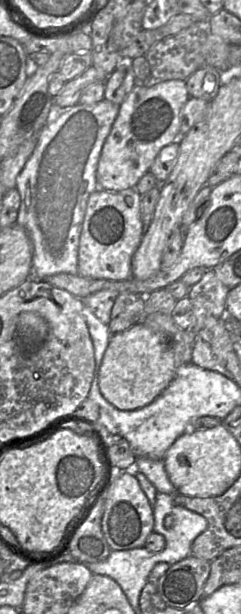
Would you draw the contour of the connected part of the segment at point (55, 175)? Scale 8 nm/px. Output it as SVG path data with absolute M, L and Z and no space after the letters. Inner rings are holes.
M106 99L58 110L38 134L36 146L16 177L20 195L17 222L28 234L32 247L32 276L44 279L58 273L78 274L78 247L89 196L98 188L96 170L103 143L118 114L119 105Z

